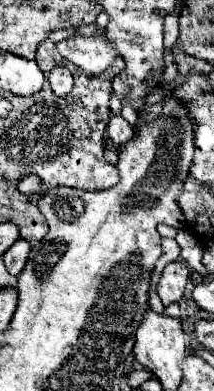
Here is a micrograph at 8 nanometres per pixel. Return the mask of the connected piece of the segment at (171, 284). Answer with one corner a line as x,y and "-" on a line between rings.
171,262
163,270
159,286
157,286
157,292
159,292
159,298
161,298
163,306
179,304
183,300
187,280
189,280
189,270
183,262

